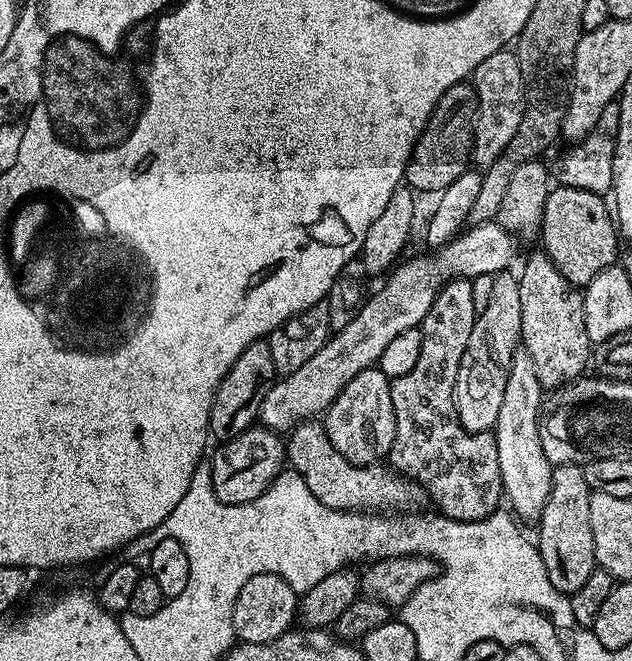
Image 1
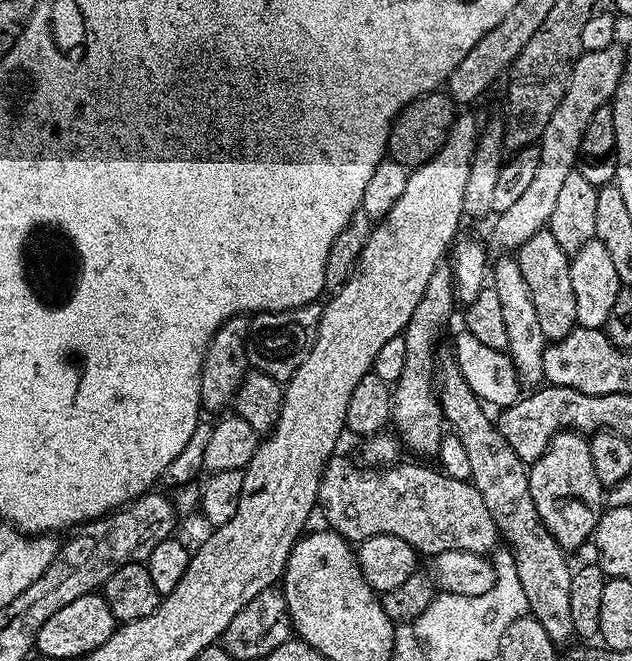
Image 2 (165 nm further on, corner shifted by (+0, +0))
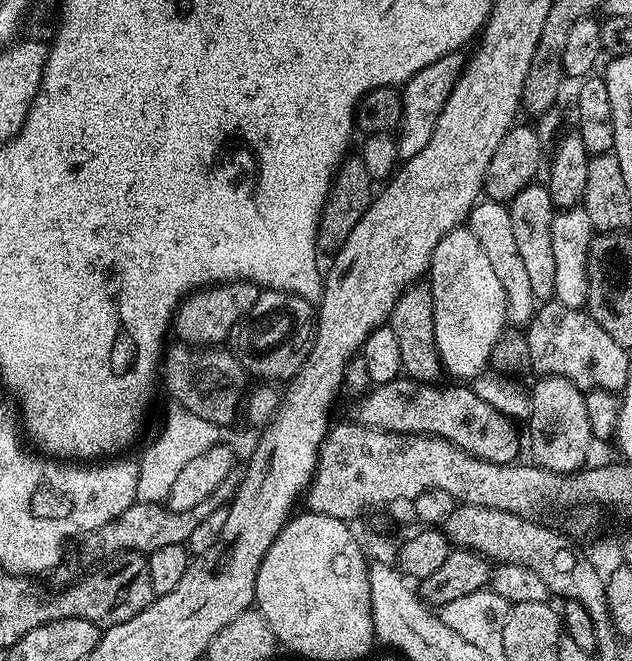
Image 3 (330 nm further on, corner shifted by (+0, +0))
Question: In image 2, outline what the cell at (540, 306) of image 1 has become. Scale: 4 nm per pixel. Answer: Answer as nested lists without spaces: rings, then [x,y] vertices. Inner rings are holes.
[[[545,230],[526,238],[524,245],[516,249],[514,259],[518,262],[518,270],[522,270],[522,278],[526,278],[526,286],[530,286],[530,298],[534,298],[534,310],[545,341],[553,342],[570,334],[577,327],[574,285],[570,282],[570,253],[562,250],[554,234]]]

